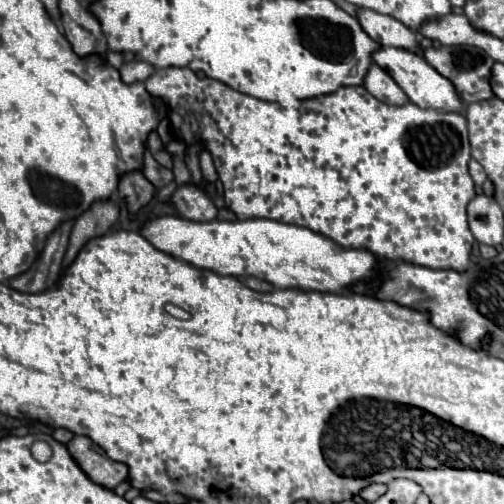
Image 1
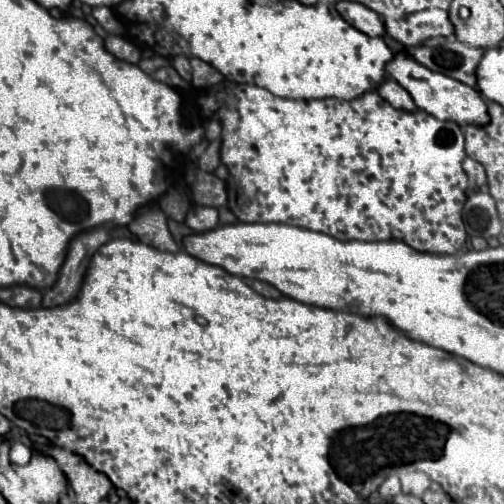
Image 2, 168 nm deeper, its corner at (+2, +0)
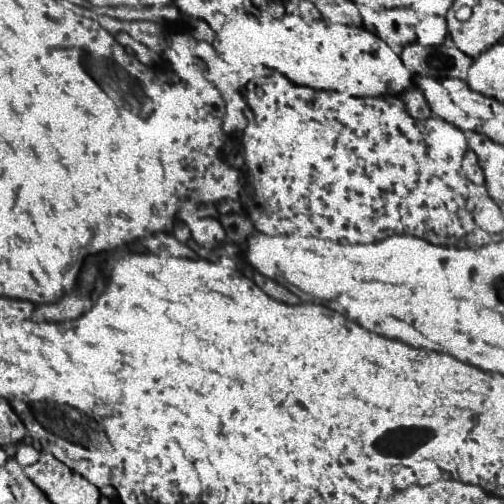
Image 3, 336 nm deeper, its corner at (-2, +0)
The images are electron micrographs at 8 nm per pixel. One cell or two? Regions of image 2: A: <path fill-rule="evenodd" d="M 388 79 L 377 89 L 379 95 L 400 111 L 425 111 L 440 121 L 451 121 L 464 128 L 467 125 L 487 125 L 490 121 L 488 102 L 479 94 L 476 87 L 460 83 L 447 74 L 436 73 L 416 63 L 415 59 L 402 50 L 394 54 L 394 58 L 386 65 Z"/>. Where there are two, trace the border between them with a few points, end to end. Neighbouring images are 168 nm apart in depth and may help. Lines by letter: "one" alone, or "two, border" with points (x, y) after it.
A: two, border (388, 76), (390, 75), (408, 93), (417, 110)

